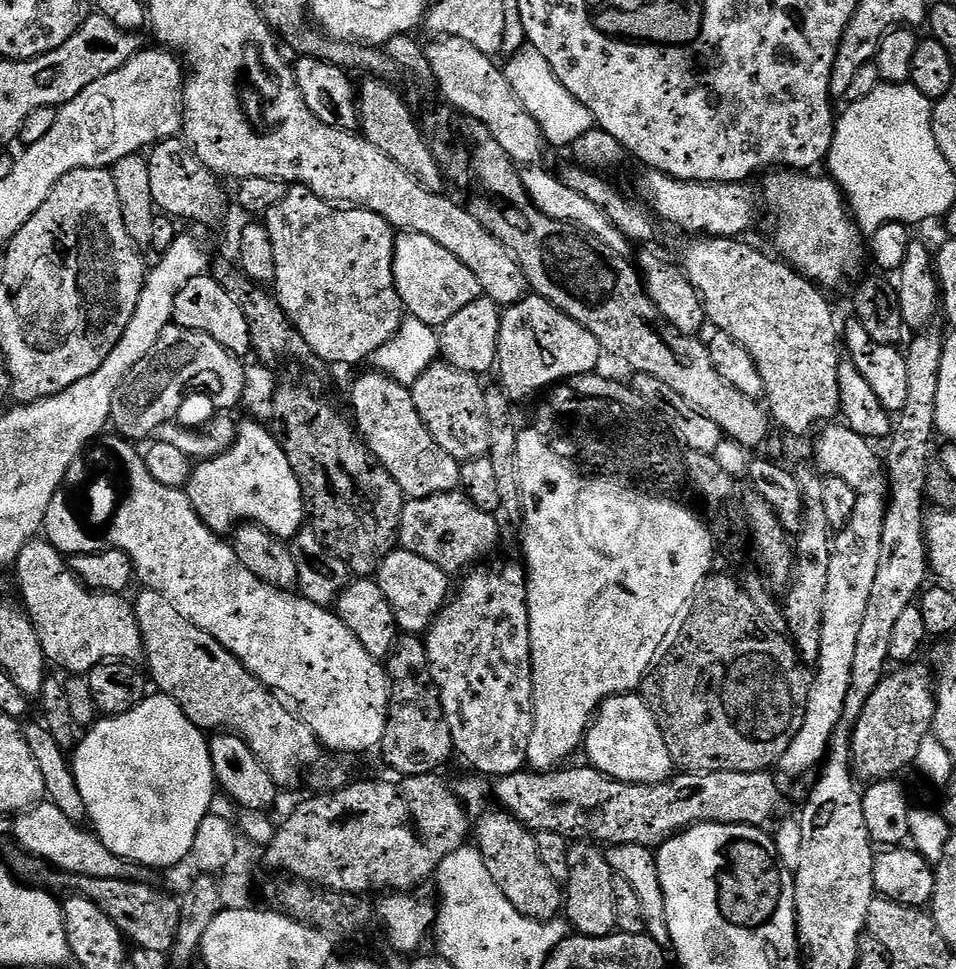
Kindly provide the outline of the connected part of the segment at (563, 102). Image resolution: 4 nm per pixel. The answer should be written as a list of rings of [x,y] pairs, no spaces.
[[[531,46],[522,47],[510,56],[508,62],[509,64],[503,65],[506,78],[510,86],[514,86],[514,94],[518,94],[530,118],[538,122],[549,145],[557,144],[558,147],[567,149],[594,127],[590,110],[586,110],[586,106],[582,106],[582,102],[578,102],[578,98],[574,98],[574,94],[570,94],[570,90],[566,90],[562,82],[558,82],[554,70],[550,70],[550,62],[546,62],[546,58],[538,54],[538,50]]]

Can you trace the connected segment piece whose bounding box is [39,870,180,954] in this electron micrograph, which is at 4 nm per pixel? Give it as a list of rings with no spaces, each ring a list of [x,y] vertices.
[[[47,870],[40,876],[39,883],[45,889],[57,890],[69,884],[72,890],[86,897],[102,914],[106,914],[118,926],[120,933],[129,941],[132,940],[140,948],[148,952],[171,953],[172,944],[176,940],[176,931],[180,921],[180,906],[175,899],[163,896],[144,884],[135,884],[132,878],[111,880],[110,878],[90,878],[89,876],[69,876],[67,872]]]

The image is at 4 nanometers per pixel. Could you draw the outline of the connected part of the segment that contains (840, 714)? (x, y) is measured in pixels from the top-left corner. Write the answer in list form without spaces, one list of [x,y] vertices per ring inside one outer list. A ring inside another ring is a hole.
[[[864,490],[857,495],[850,522],[835,533],[832,542],[830,575],[826,581],[826,598],[822,602],[822,650],[814,666],[816,677],[811,677],[808,686],[802,730],[794,734],[794,742],[786,746],[786,752],[778,762],[778,768],[788,776],[800,776],[812,767],[815,769],[827,757],[828,745],[832,743],[836,727],[844,719],[846,694],[852,685],[854,646],[858,646],[858,630],[862,630],[866,606],[870,606],[874,578],[878,575],[878,558],[882,558],[886,500],[881,493],[879,496],[872,491]]]

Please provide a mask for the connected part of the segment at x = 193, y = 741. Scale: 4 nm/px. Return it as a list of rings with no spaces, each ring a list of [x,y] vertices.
[[[145,695],[140,703],[135,704],[126,714],[97,719],[96,723],[79,737],[74,748],[76,757],[73,755],[70,763],[76,779],[76,789],[84,803],[87,823],[90,825],[91,831],[95,832],[98,839],[106,846],[106,850],[110,850],[115,856],[119,856],[121,860],[132,866],[145,864],[148,868],[172,868],[175,864],[182,863],[183,860],[185,863],[191,857],[194,834],[198,834],[198,826],[202,826],[202,818],[206,818],[211,813],[212,800],[218,794],[218,785],[205,733],[196,728],[194,722],[190,722],[190,718],[186,718],[186,714],[182,714],[182,710],[170,696],[155,695]]]

